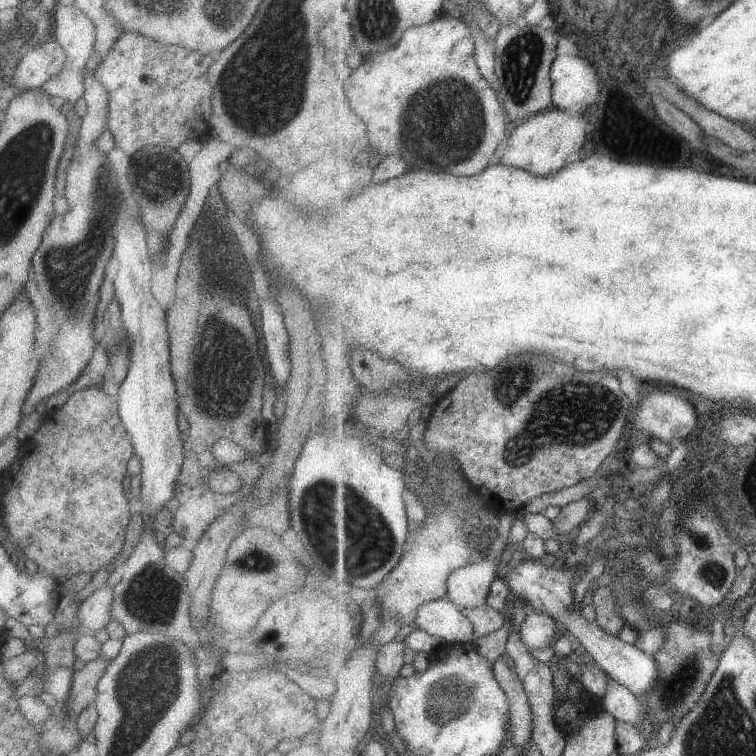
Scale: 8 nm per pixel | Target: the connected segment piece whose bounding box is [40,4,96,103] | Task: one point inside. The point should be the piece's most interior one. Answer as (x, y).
(72, 29)

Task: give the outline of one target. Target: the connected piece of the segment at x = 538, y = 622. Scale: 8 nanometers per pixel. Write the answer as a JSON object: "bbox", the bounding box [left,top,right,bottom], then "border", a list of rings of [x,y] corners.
{"bbox":[520,613,566,650],"border":[[[533,613],[524,622],[520,636],[529,650],[546,650],[548,646],[553,647],[564,630],[566,628],[552,615]]]}

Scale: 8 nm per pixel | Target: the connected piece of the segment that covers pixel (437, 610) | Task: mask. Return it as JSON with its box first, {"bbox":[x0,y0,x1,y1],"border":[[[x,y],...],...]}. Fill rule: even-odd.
{"bbox":[417,598,475,644],"border":[[[450,598],[427,602],[418,608],[417,624],[432,636],[441,636],[450,642],[474,644],[475,624]]]}

